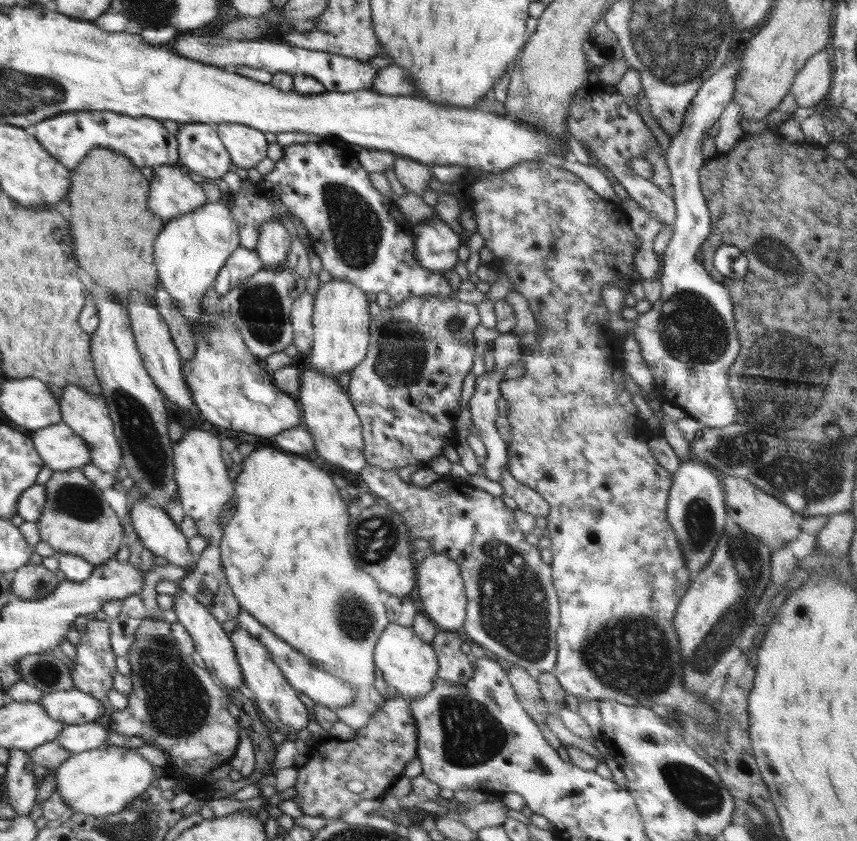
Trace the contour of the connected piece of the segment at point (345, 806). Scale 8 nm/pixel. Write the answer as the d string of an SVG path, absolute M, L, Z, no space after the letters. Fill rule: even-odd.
M399 697L387 700L369 719L366 727L355 730L353 740L329 738L312 746L308 762L296 768L297 794L293 801L301 808L300 814L322 816L329 821L339 820L357 802L386 795L394 779L402 775L406 765L417 756L416 721L411 715L409 704L410 701ZM349 780L360 780L365 790L361 793L350 792L346 788Z

